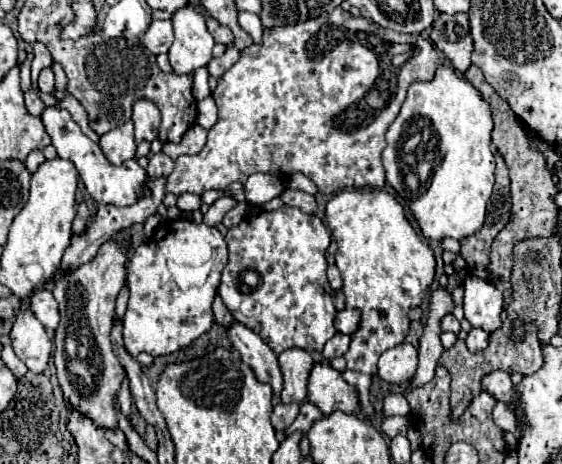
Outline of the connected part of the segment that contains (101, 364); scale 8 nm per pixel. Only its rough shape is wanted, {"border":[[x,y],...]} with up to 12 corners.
{"border":[[131,238],[55,280],[53,352],[69,408],[117,428],[111,350]]}

